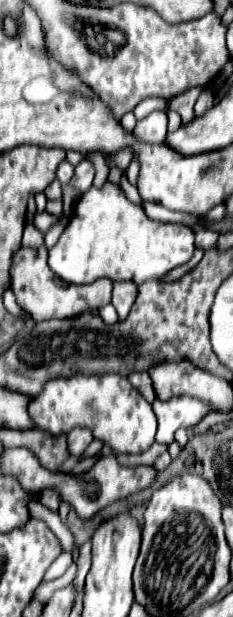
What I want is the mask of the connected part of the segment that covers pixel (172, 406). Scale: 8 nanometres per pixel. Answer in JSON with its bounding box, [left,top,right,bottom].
[153,397,213,445]

